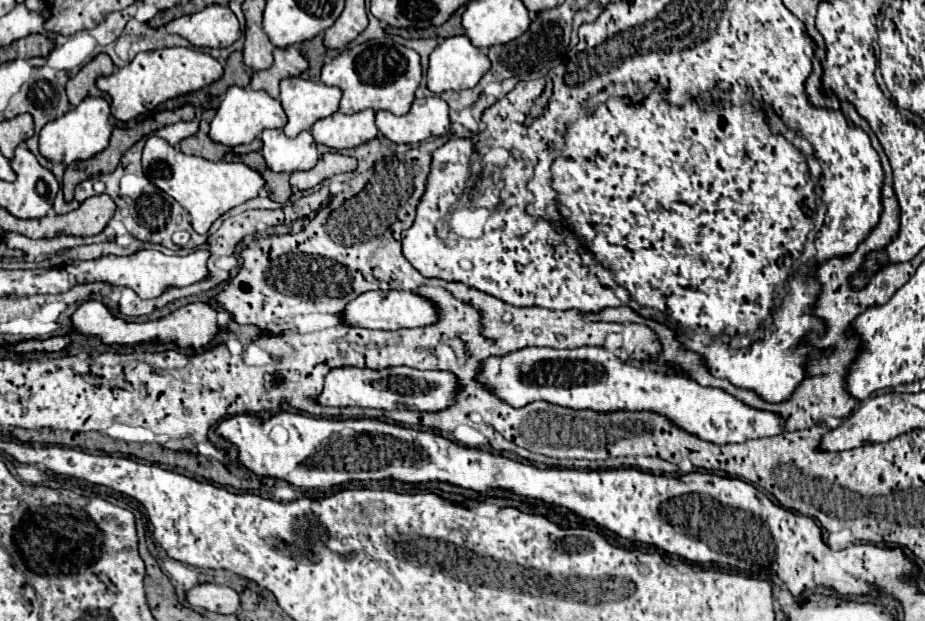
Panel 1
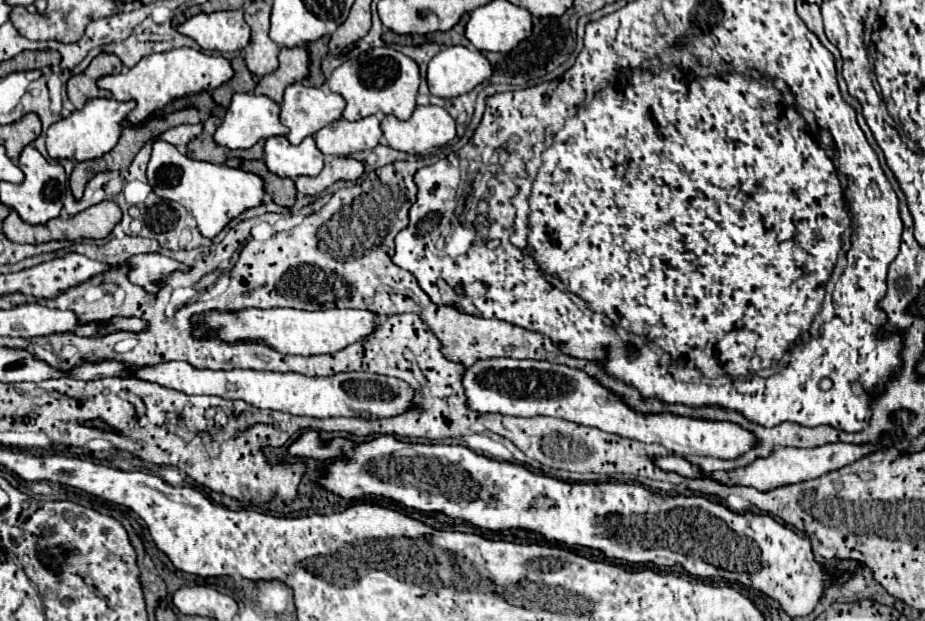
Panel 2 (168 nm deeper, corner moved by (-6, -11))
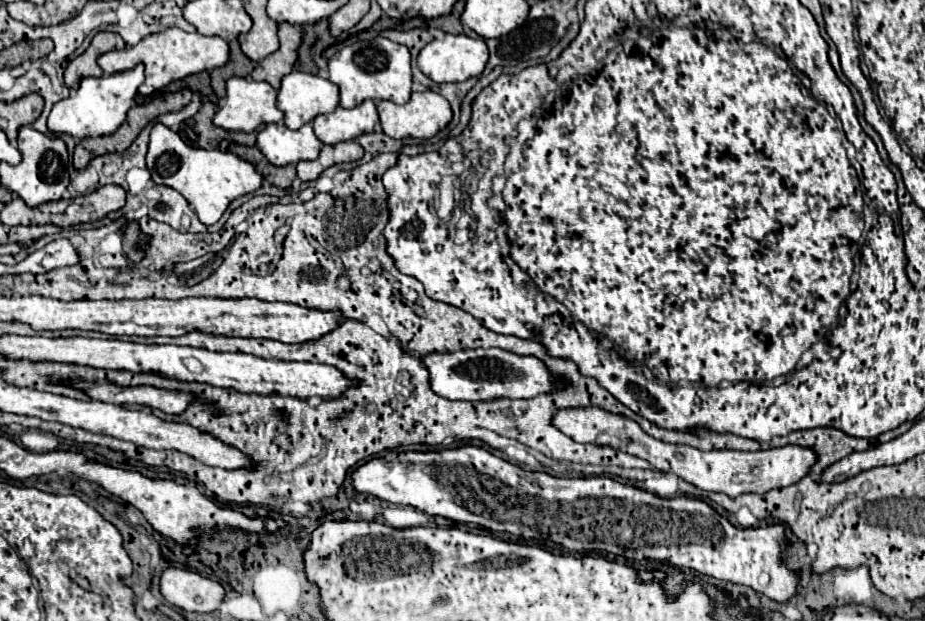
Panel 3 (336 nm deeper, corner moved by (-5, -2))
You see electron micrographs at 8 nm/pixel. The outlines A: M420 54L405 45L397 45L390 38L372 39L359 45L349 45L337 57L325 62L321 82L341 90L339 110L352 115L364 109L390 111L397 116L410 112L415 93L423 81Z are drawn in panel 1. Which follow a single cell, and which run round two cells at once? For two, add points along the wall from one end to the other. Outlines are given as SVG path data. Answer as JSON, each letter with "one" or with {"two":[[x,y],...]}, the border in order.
{"A":"one"}

